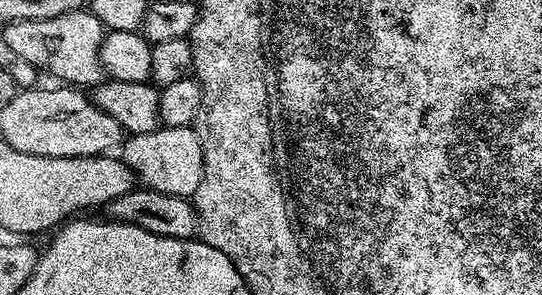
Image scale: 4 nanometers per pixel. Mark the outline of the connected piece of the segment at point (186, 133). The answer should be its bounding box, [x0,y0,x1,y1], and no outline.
[122,126,204,197]

